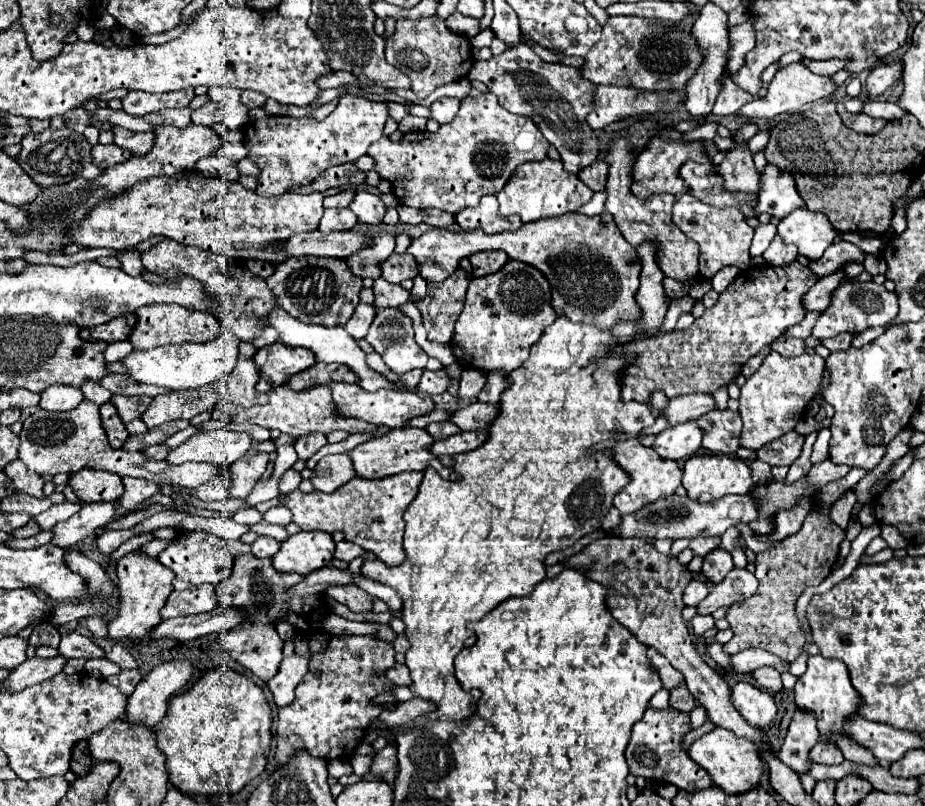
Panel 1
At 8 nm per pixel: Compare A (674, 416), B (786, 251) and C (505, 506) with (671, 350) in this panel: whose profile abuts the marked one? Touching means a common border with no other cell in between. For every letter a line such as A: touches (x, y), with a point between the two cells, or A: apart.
A: touches (690, 393)
B: touches (782, 265)
C: touches (623, 374)

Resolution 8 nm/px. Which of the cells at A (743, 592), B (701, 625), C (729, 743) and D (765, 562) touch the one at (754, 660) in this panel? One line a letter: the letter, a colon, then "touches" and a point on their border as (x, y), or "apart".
A: apart
B: apart
C: apart
D: touches (765, 650)

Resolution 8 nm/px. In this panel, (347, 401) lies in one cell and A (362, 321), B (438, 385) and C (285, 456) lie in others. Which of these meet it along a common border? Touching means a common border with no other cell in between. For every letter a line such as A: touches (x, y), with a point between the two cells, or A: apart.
A: apart
B: touches (422, 393)
C: apart

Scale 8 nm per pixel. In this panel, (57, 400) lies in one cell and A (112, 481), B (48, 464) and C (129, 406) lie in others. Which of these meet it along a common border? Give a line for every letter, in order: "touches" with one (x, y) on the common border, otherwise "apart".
A: apart
B: touches (61, 410)
C: apart

